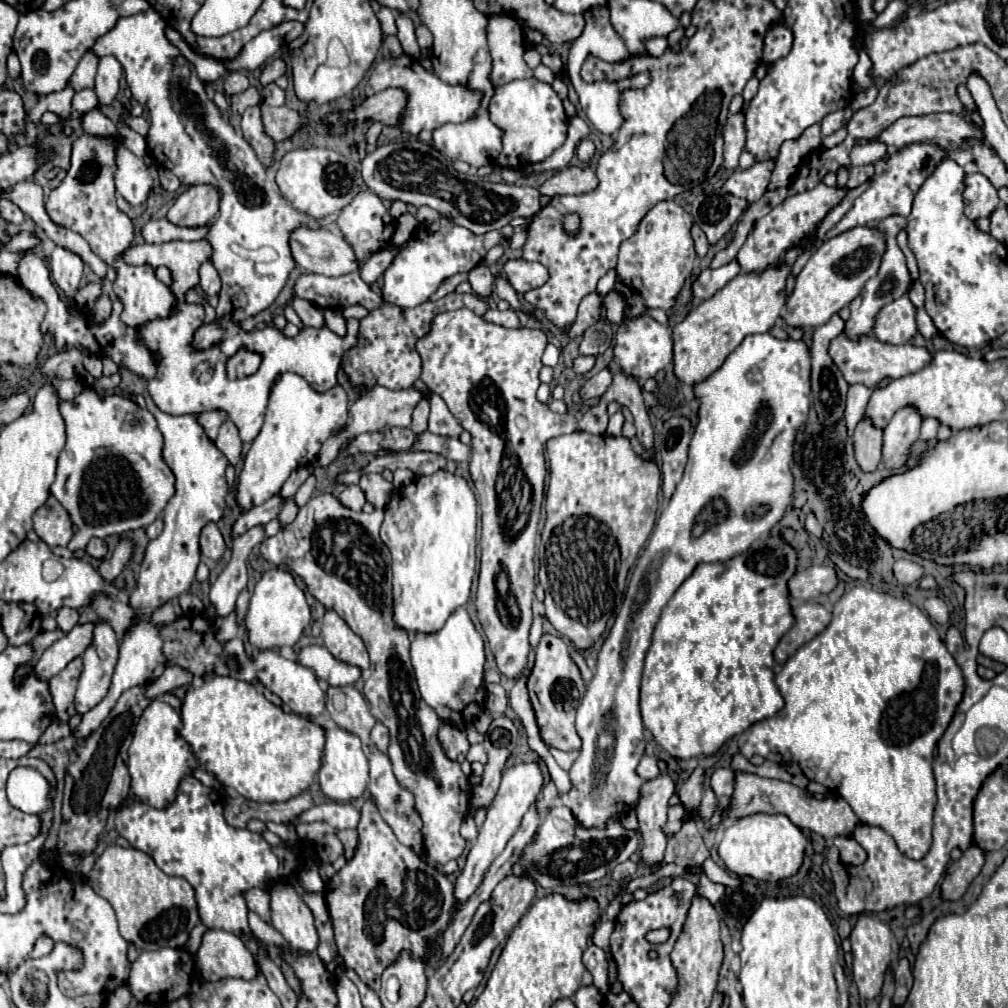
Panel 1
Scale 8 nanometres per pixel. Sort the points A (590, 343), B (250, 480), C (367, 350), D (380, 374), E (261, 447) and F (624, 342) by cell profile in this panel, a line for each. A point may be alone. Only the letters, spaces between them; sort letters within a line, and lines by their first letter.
A
B E
C D
F

